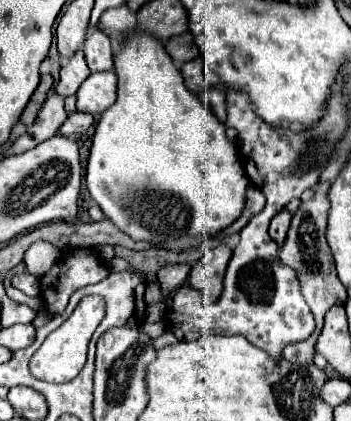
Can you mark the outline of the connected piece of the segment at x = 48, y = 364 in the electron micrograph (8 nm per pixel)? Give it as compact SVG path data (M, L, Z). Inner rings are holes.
M96 295L83 298L77 304L75 312L65 320L65 324L61 324L57 330L53 330L45 338L41 348L31 356L31 362L29 362L31 374L39 380L45 380L45 382L69 382L71 378L75 378L79 374L79 370L83 370L83 366L85 366L87 344L89 344L95 328L104 318L105 311L106 304L103 302L103 298Z

